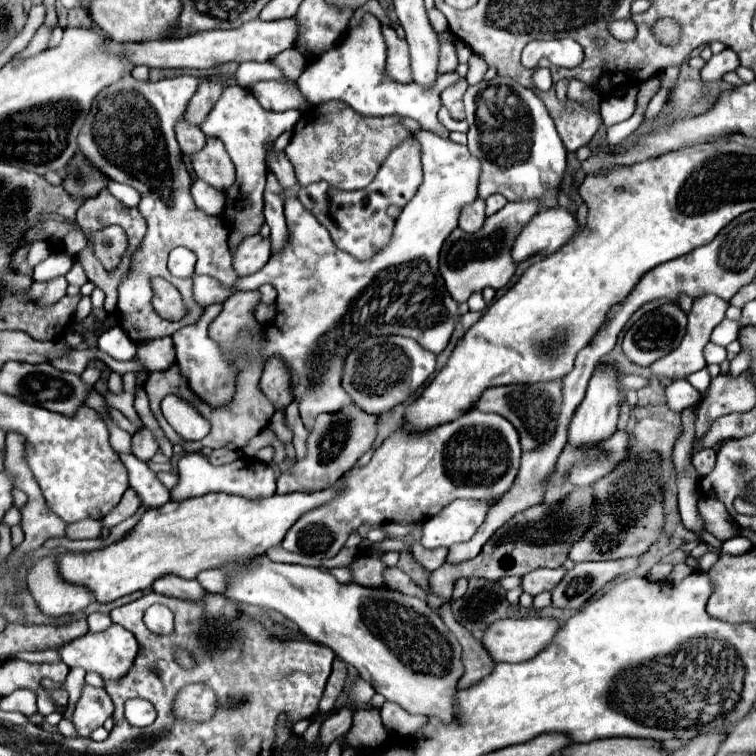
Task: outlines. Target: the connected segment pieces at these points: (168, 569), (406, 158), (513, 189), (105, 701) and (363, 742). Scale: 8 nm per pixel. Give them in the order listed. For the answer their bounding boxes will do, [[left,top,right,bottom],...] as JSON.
[[60,478,344,604],[298,134,422,260],[464,76,568,208],[72,686,114,738],[342,708,388,748]]

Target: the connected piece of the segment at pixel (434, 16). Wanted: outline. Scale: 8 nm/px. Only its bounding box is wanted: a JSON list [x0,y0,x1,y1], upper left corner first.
[428,10,448,32]

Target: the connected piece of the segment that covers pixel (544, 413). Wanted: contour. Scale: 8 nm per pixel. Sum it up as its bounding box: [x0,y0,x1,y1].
[476,380,562,450]

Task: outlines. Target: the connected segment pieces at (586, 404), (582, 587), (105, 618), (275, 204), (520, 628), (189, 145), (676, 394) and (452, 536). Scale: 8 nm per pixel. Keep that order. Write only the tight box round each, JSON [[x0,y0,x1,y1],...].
[[568,362,626,446],[552,558,640,608],[88,612,112,632],[264,194,286,254],[482,618,558,662],[176,120,206,156],[665,380,699,413],[421,500,498,550]]

